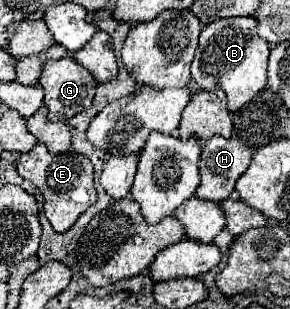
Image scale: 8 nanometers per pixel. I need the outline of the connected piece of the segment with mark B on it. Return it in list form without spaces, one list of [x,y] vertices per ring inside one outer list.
[[[234,16],[228,20],[214,20],[200,32],[200,44],[192,60],[192,78],[202,90],[222,88],[230,112],[242,108],[266,86],[270,44],[258,36],[256,28],[258,22],[254,16]]]

